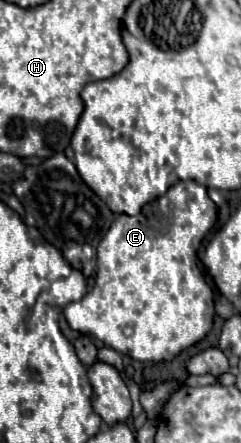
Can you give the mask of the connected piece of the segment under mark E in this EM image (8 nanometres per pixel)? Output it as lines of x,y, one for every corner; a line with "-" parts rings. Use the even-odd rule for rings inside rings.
193,180
170,187
166,196
161,196
154,203
149,202
136,216
120,214
97,246
94,290
62,310
70,328
94,336
116,352
128,354
140,362
166,362
200,342
212,328
214,300
210,286
202,280
196,266
196,250
214,226
217,214
218,208
210,200
207,189

